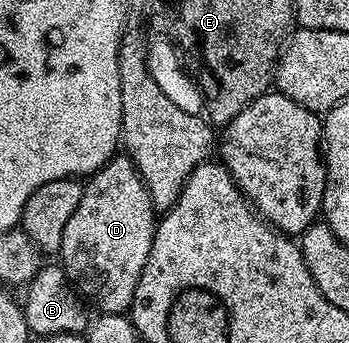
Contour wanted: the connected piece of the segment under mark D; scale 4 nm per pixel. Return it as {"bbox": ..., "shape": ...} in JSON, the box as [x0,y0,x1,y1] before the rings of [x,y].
{"bbox":[58,155,158,313],"shape":[[[126,155],[112,156],[83,186],[78,208],[62,231],[58,261],[79,296],[92,300],[100,313],[124,313],[131,310],[142,267],[146,267],[158,213],[138,167]]]}

